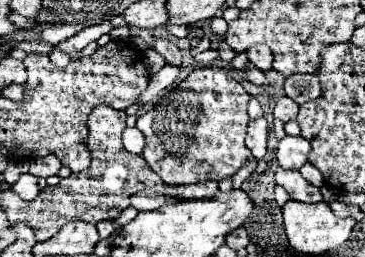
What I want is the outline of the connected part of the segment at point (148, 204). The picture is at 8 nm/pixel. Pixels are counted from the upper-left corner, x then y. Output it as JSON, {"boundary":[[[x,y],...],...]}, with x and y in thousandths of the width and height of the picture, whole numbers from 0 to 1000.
{"boundary":[[[373,751],[356,767],[356,790],[378,813],[378,821],[422,821],[433,805],[444,805],[449,790],[460,782],[460,767],[411,767],[411,759],[395,759],[395,751]]]}

